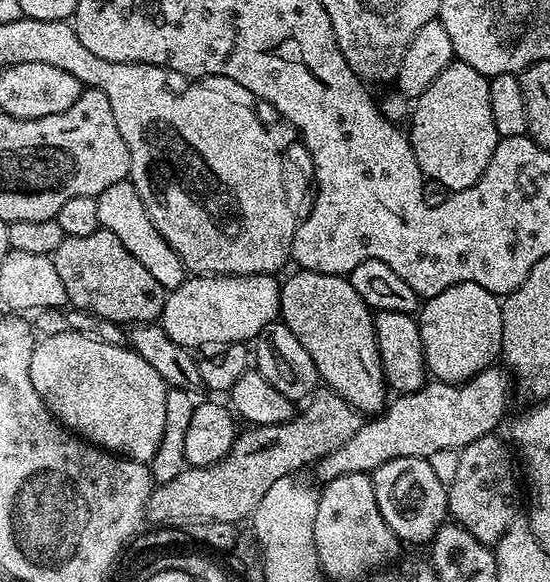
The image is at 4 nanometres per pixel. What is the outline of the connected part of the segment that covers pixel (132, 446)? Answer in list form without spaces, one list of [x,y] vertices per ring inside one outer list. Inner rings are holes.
[[[76,331],[51,335],[50,337],[41,337],[34,344],[33,354],[31,355],[31,383],[35,383],[35,391],[39,391],[39,395],[45,400],[45,405],[48,407],[49,412],[66,429],[88,441],[89,444],[96,445],[114,455],[127,457],[131,461],[143,461],[146,463],[152,462],[155,451],[159,451],[159,443],[163,439],[163,431],[167,423],[167,386],[164,379],[159,375],[159,371],[155,371],[155,367],[151,367],[151,363],[147,363],[147,359],[143,359],[133,349],[125,345],[103,343],[98,341],[96,336],[89,334],[88,337],[87,334],[76,333]]]

